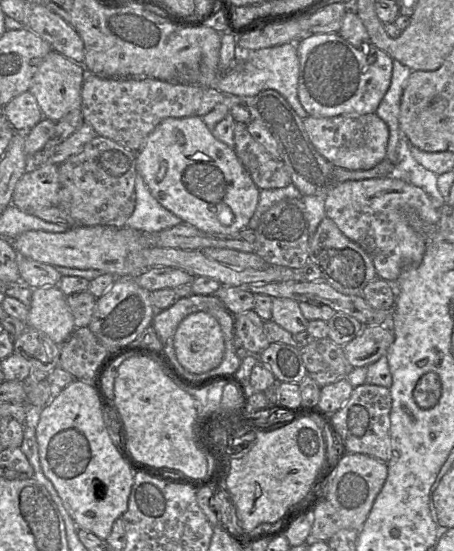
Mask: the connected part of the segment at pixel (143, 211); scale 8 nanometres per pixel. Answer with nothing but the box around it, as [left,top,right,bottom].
[125,175,181,233]

